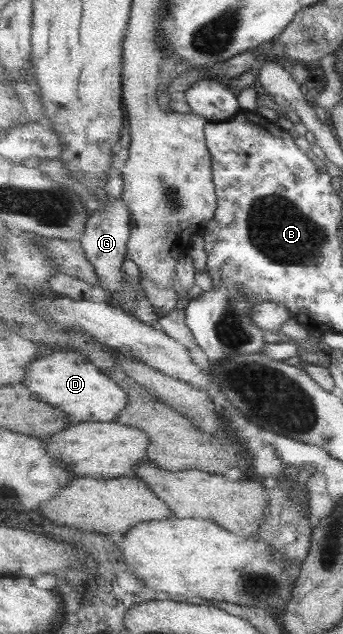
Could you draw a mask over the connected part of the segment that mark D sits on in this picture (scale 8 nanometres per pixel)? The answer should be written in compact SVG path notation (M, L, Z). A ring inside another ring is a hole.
M70 349L49 351L31 362L24 381L37 398L63 410L71 424L112 422L126 408L129 395L104 371L100 371L84 354Z

